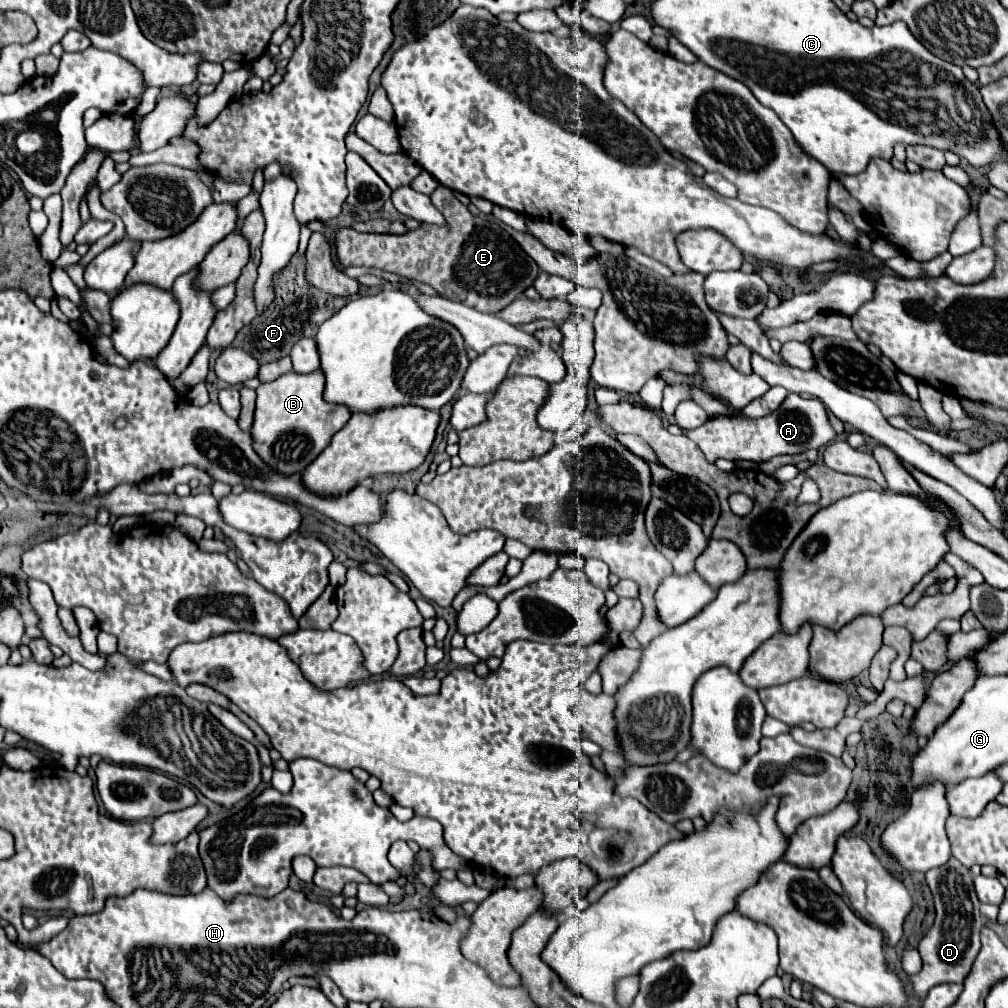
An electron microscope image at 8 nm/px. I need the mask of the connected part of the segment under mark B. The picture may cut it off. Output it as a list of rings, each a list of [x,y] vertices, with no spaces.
[[[319,369],[313,373],[289,371],[277,377],[277,381],[263,383],[257,389],[257,407],[255,407],[255,421],[253,421],[251,435],[255,439],[253,443],[255,451],[261,455],[261,459],[267,465],[279,469],[285,475],[299,473],[329,445],[331,437],[347,425],[351,417],[349,409],[345,409],[345,405],[327,405],[327,401],[323,399],[323,389],[325,389],[325,375]]]

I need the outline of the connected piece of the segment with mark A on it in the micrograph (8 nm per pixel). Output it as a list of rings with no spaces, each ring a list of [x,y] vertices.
[[[789,393],[785,397],[785,401],[779,405],[779,409],[775,409],[773,413],[769,413],[769,417],[761,417],[761,419],[737,419],[737,417],[709,417],[701,427],[695,427],[691,431],[685,433],[691,441],[697,443],[697,447],[703,451],[703,455],[707,457],[709,463],[715,463],[719,457],[723,459],[747,459],[747,461],[755,461],[755,463],[763,463],[775,455],[793,455],[793,453],[803,453],[807,449],[821,449],[825,447],[829,441],[835,439],[835,431],[829,425],[825,407],[821,405],[821,401],[817,399],[803,399],[795,393]]]

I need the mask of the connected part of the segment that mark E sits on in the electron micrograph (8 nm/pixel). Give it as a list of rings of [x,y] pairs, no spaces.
[[[439,185],[433,191],[431,201],[447,219],[447,227],[423,223],[419,229],[409,231],[405,235],[375,235],[375,233],[359,233],[355,229],[337,229],[335,245],[337,245],[339,263],[341,265],[349,263],[347,267],[351,267],[351,265],[379,267],[389,273],[397,273],[397,275],[427,283],[427,285],[435,287],[443,297],[459,299],[465,305],[469,305],[477,311],[483,311],[483,313],[499,313],[509,303],[513,303],[527,287],[533,285],[533,281],[539,275],[539,267],[529,255],[523,257],[523,249],[517,245],[517,241],[505,229],[501,229],[497,223],[489,223],[481,217],[471,215],[469,209],[453,197],[453,191],[443,185]]]

